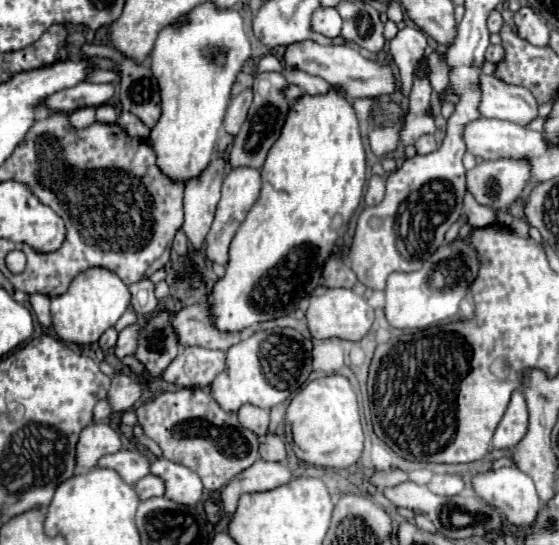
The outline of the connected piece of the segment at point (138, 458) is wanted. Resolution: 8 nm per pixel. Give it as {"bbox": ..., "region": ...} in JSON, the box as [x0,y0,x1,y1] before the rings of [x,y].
{"bbox":[100,450,152,484],"region":[[[120,450],[116,454],[108,454],[100,458],[100,468],[112,468],[120,472],[122,480],[128,484],[138,482],[140,478],[150,474],[150,462],[152,458],[144,450]]]}

